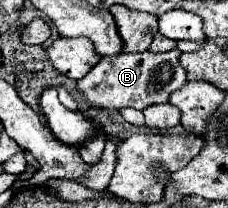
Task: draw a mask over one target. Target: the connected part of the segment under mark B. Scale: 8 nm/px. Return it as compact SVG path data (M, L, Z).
M172 49L166 53L134 53L134 55L118 55L112 59L100 59L80 81L78 89L84 91L84 97L90 105L104 109L122 109L134 107L144 109L154 103L166 103L170 93L180 89L186 83L186 75L180 75L180 49Z

